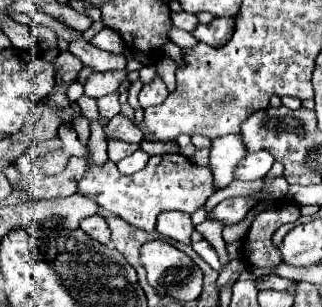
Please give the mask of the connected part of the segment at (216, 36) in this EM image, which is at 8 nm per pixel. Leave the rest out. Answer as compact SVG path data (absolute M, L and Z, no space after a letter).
M215 18L211 24L199 24L193 30L193 36L209 46L225 46L229 38L233 36L235 18Z

